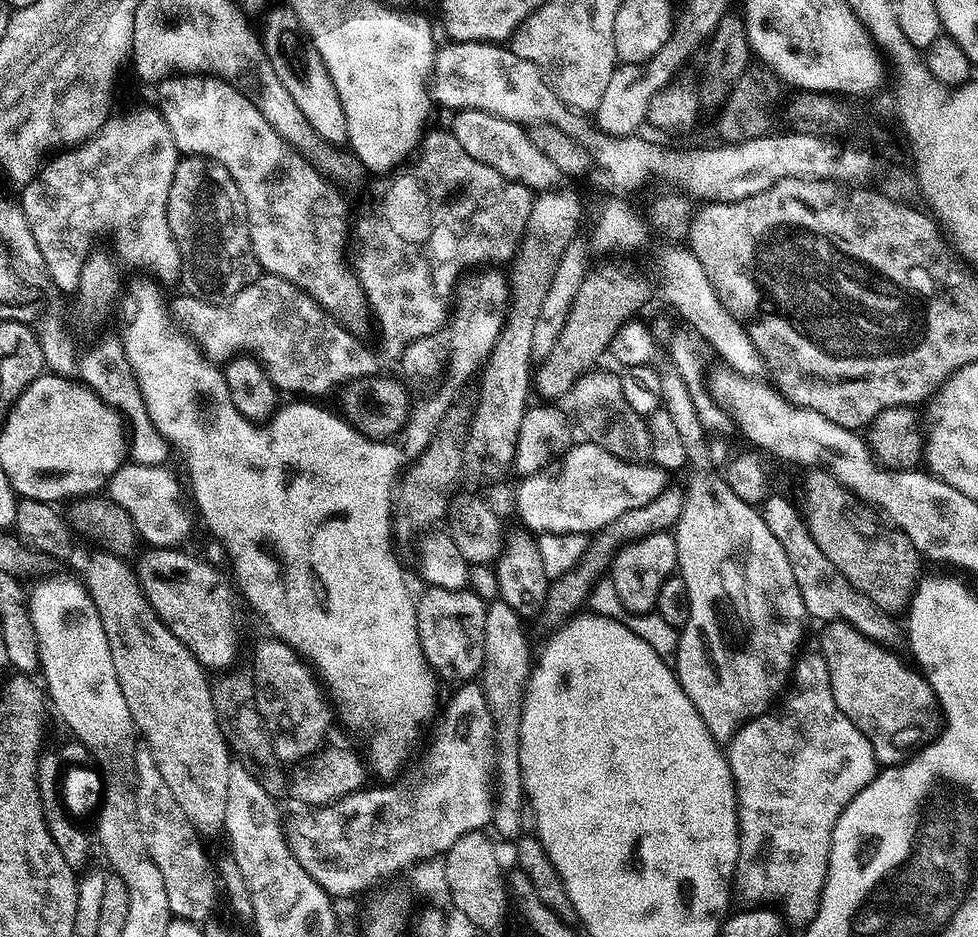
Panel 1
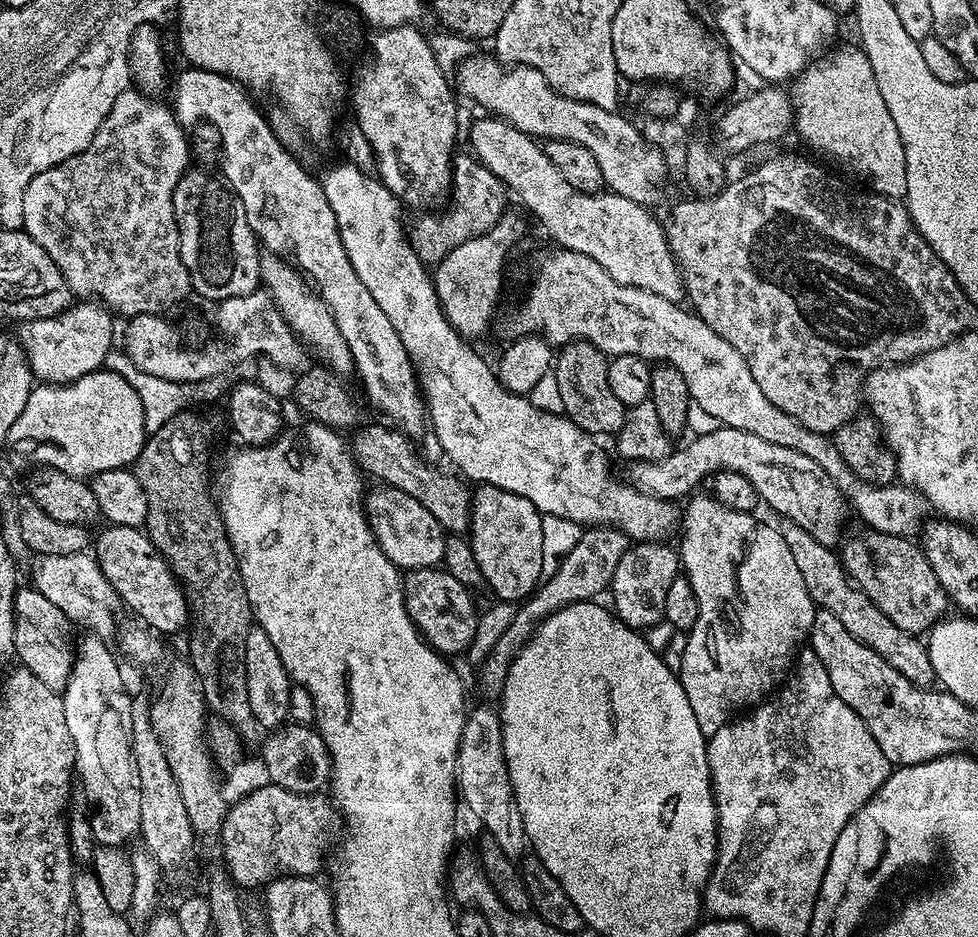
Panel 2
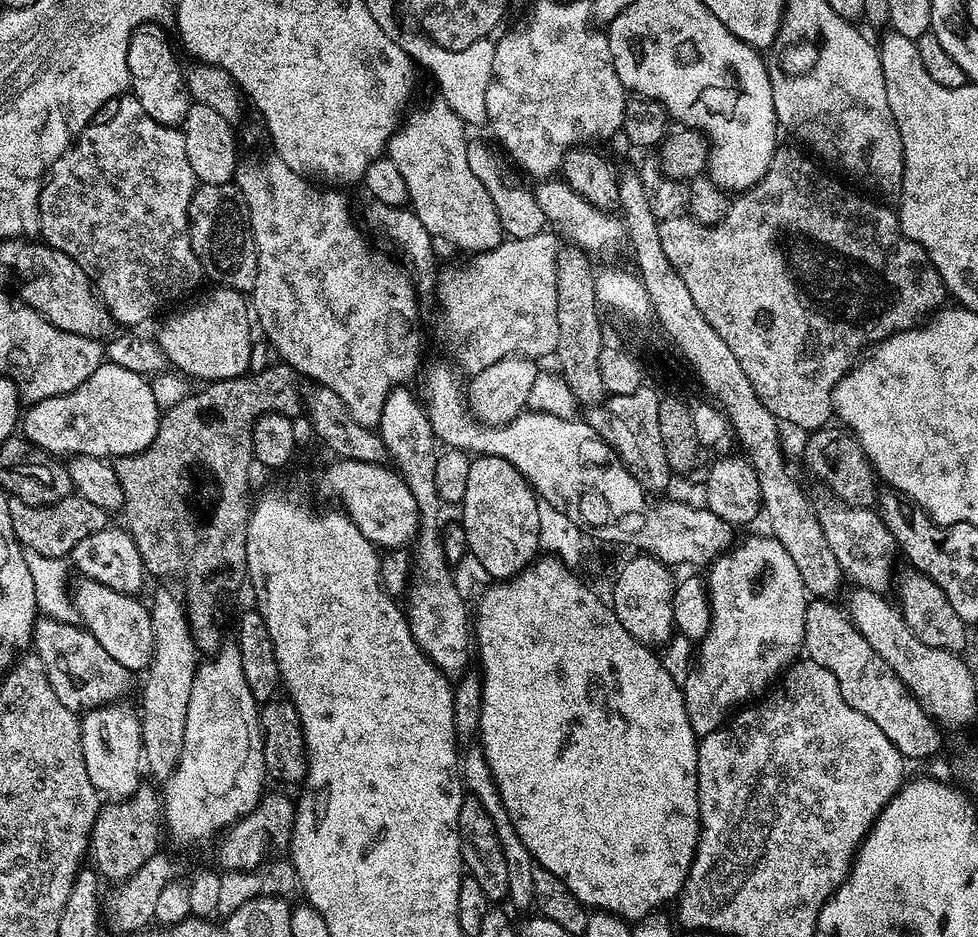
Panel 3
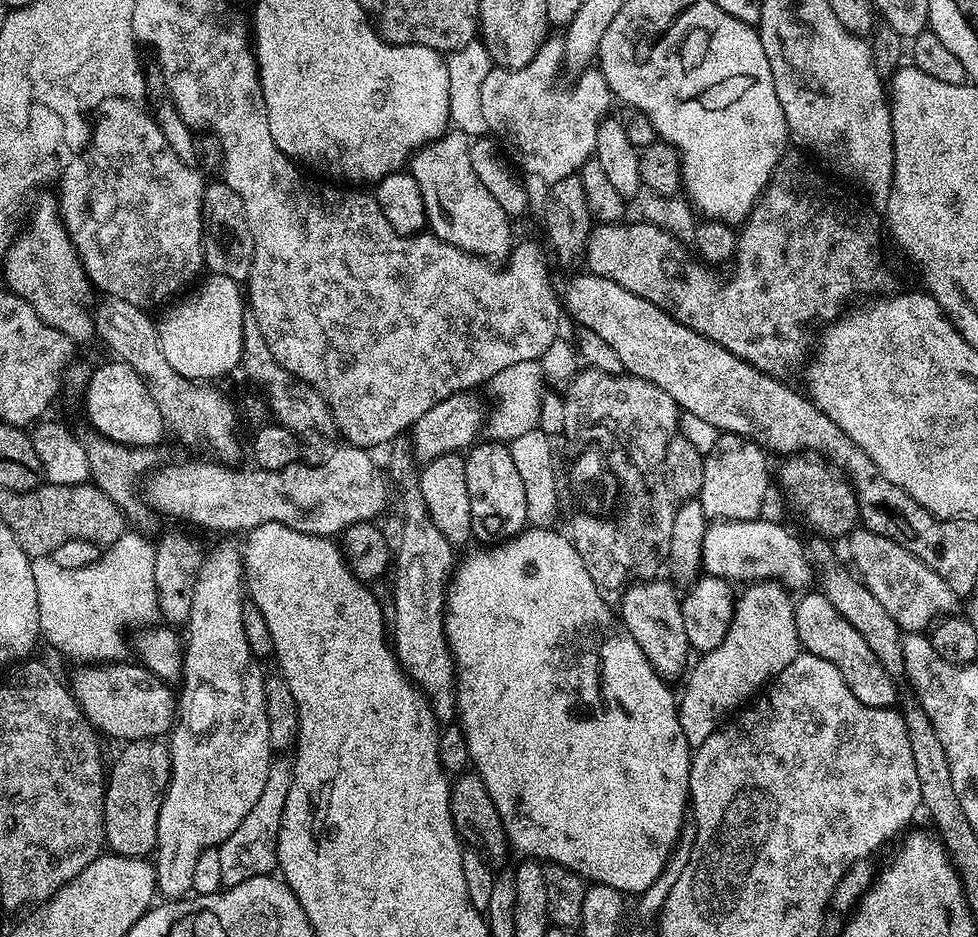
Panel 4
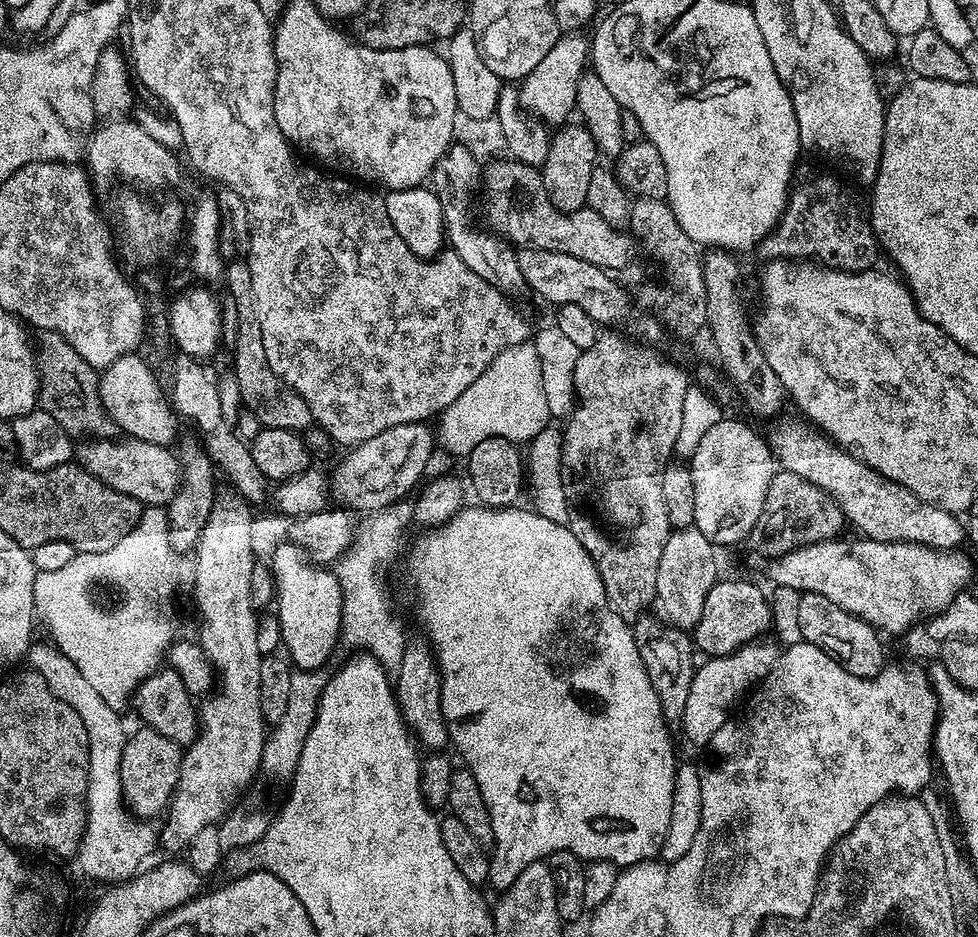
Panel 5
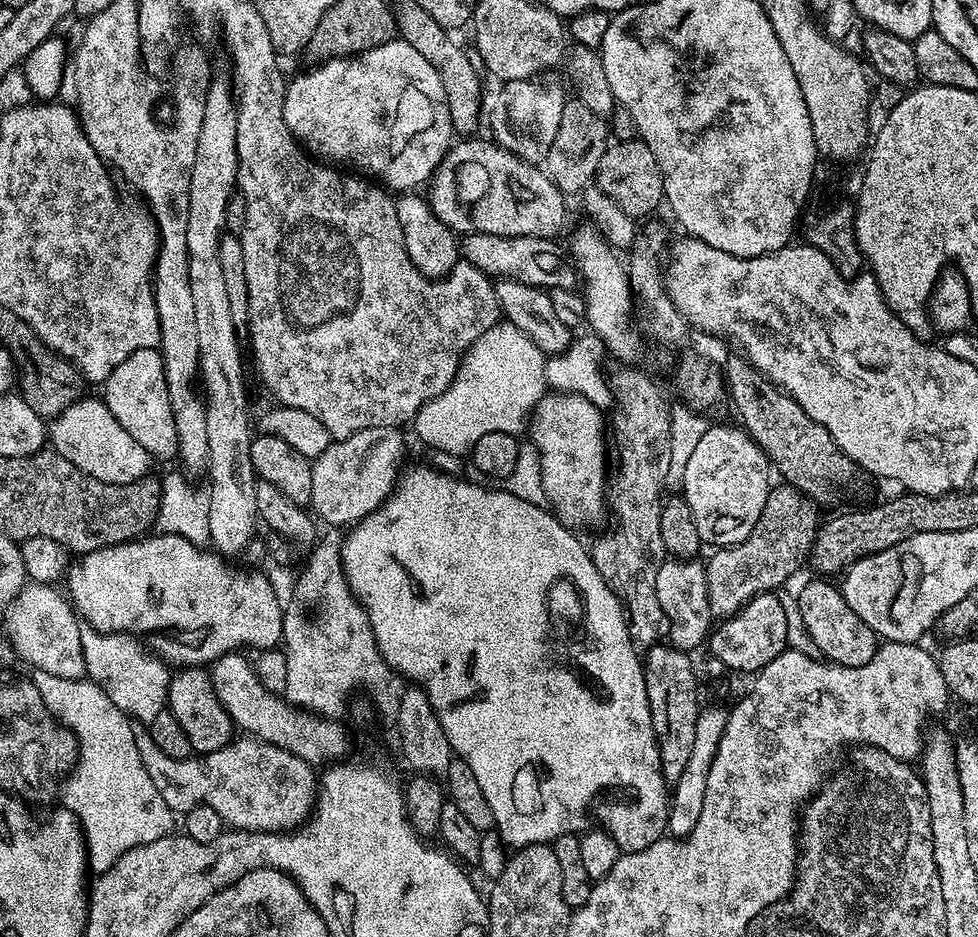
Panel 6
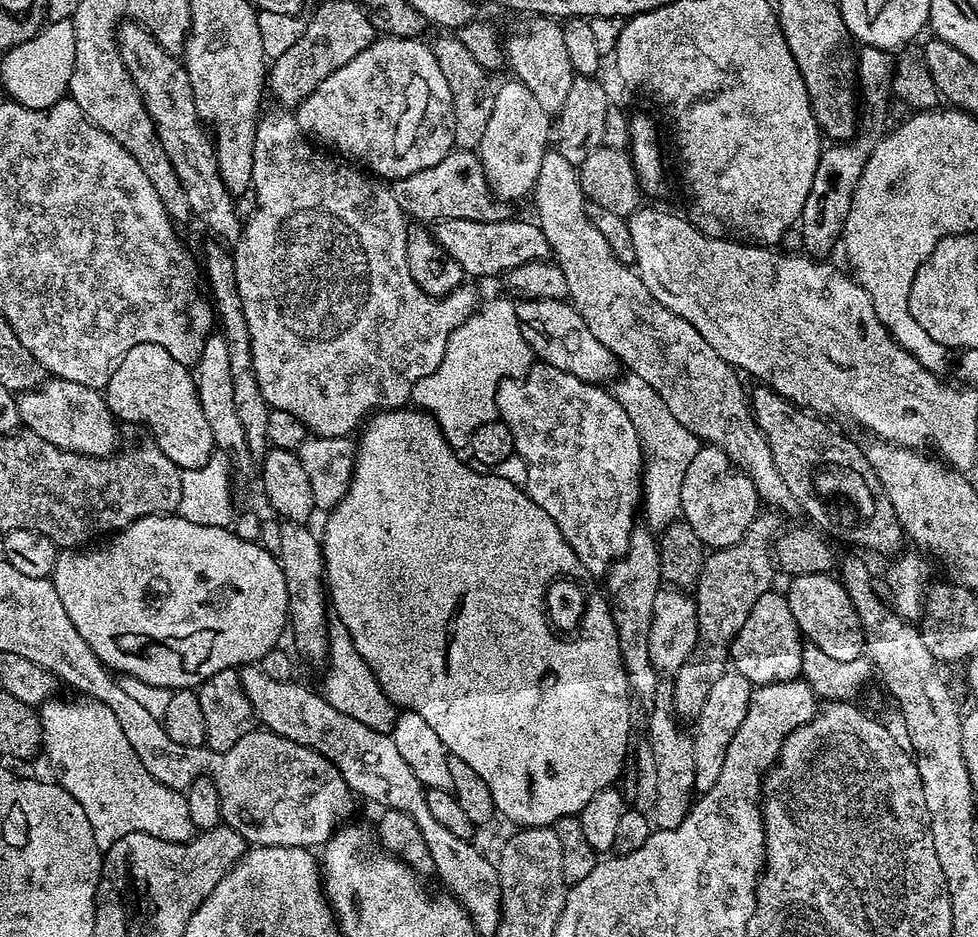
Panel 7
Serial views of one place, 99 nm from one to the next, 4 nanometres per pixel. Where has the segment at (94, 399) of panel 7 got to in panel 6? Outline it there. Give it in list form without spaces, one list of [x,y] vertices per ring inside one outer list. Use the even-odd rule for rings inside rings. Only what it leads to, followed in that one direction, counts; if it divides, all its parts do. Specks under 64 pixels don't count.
[[[88,399],[77,400],[61,416],[55,417],[50,432],[51,447],[59,456],[66,458],[66,462],[74,462],[74,466],[78,466],[78,470],[90,478],[98,478],[98,482],[129,484],[145,479],[149,475],[148,467],[154,464],[154,457],[138,446],[138,442],[134,442],[126,430],[122,430],[118,418],[110,414],[103,399]]]

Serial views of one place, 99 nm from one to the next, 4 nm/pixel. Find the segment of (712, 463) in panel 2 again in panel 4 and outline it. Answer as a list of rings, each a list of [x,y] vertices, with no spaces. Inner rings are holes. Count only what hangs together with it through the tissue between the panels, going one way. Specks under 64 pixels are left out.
[[[860,526],[847,537],[846,543],[856,576],[905,633],[923,633],[931,629],[941,616],[957,611],[958,597],[954,590],[950,590],[950,586],[946,586],[946,582],[938,578],[938,574],[934,574],[926,562],[914,558],[910,550],[898,546],[898,542],[882,538],[882,534],[874,534],[870,529]]]

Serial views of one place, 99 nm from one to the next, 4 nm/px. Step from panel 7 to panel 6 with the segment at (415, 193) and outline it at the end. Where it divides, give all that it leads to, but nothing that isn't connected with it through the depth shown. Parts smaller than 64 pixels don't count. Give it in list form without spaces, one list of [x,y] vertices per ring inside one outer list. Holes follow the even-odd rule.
[[[476,138],[457,139],[432,173],[426,188],[426,199],[436,217],[457,234],[477,232],[499,236],[559,237],[559,232],[568,224],[568,208],[564,205],[566,196],[560,192],[545,169],[540,164],[531,164],[521,156],[515,156],[508,148],[491,139],[472,139]]]

